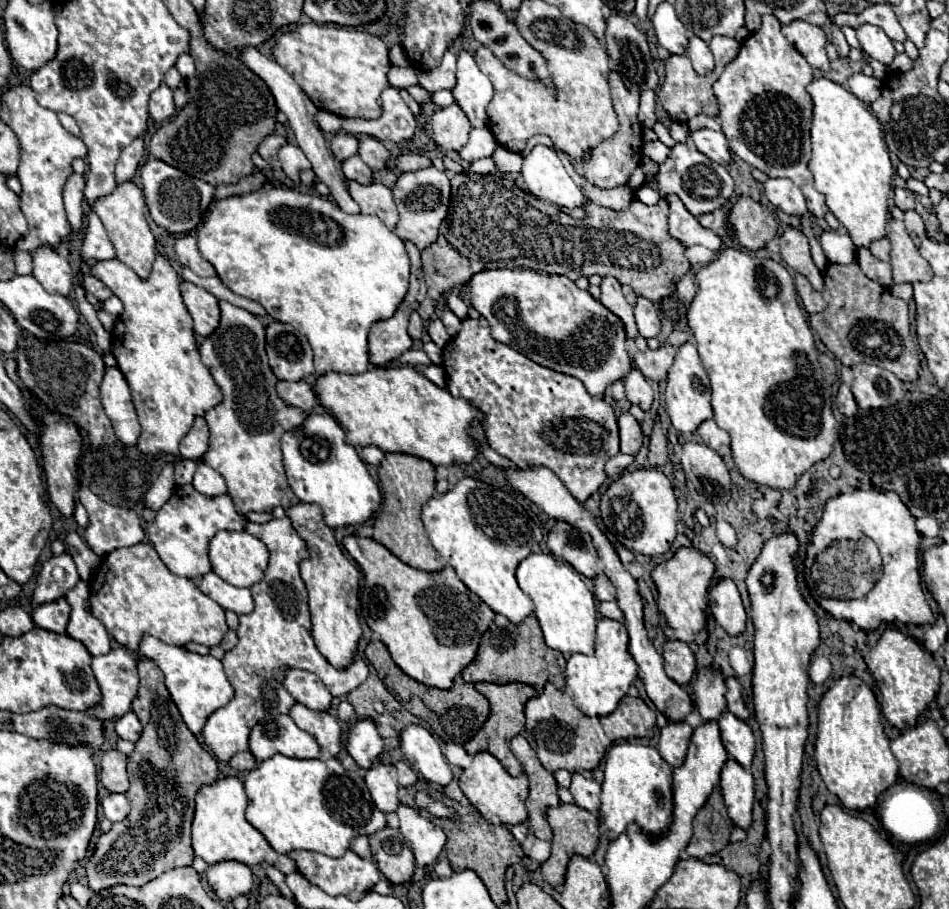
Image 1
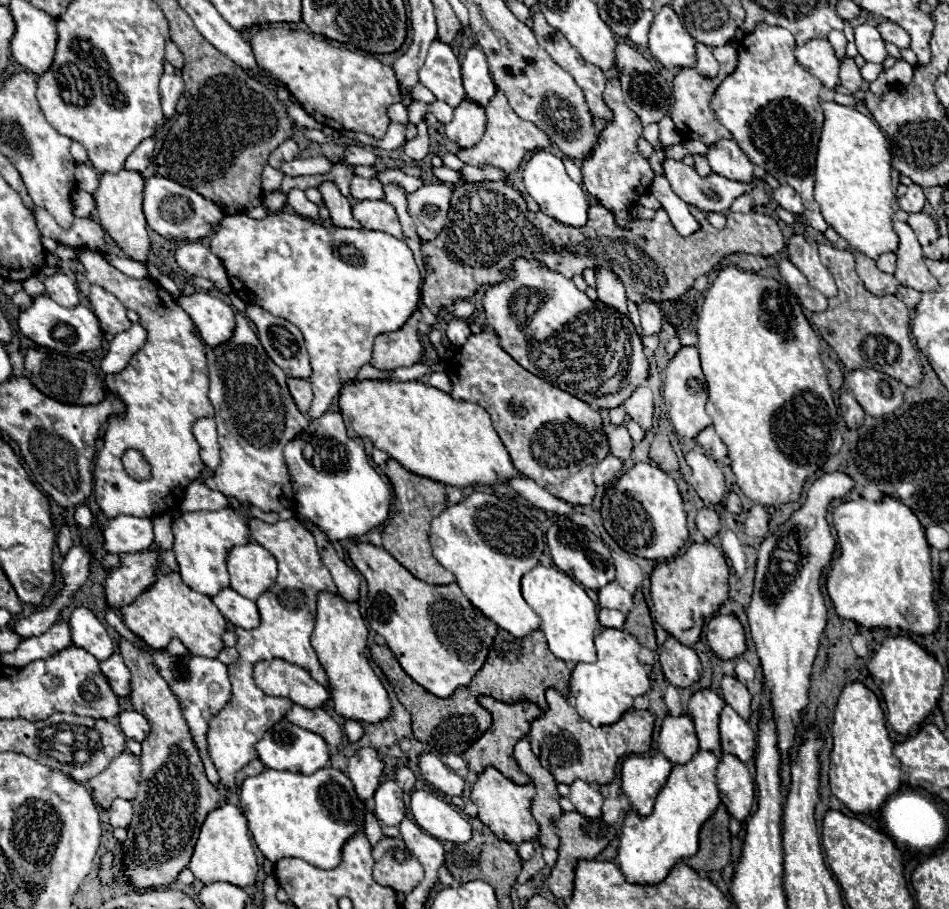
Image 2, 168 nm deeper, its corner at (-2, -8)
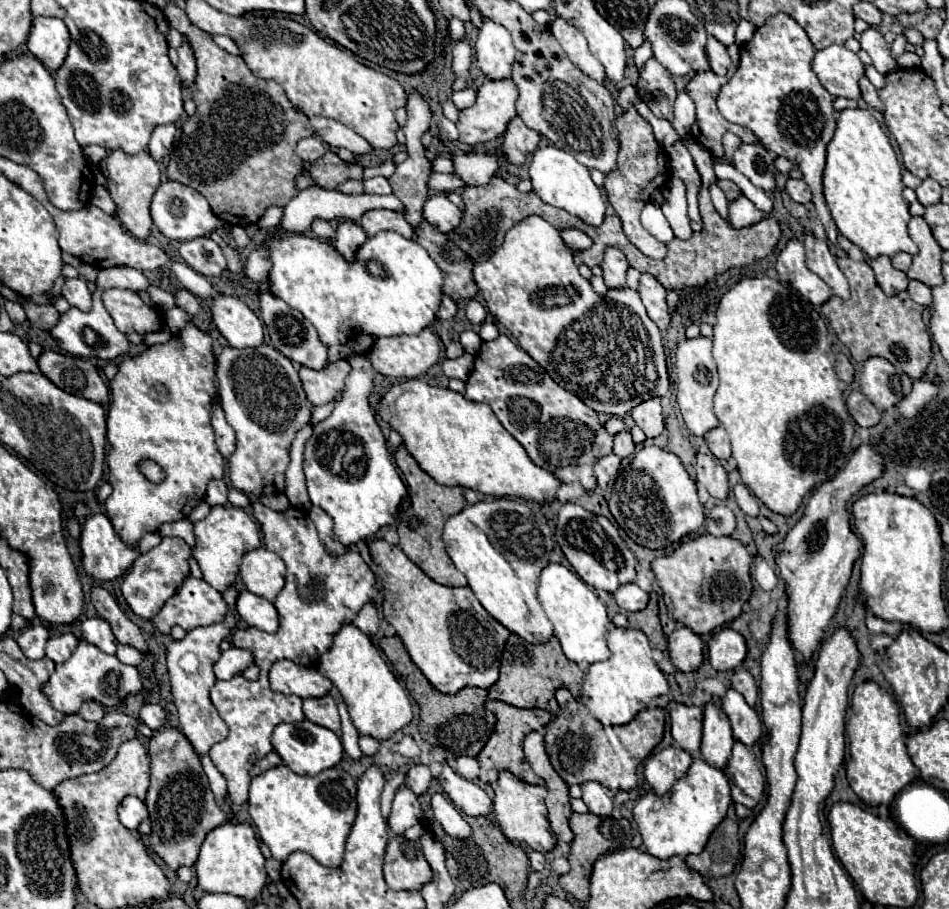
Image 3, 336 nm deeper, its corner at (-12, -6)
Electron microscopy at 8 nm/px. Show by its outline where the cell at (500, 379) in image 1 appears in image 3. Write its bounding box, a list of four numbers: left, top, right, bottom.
[464,334,612,492]

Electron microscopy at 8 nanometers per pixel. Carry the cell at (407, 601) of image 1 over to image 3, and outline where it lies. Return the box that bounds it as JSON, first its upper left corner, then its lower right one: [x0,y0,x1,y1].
[368,540,510,694]

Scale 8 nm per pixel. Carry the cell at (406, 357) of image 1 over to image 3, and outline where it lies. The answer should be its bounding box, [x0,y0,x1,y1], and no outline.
[300,360,350,406]

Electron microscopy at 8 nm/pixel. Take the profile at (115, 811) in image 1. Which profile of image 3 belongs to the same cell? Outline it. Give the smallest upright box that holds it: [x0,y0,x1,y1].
[118,796,148,830]

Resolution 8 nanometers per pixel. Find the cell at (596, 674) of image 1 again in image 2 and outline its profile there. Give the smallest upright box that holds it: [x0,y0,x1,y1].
[570,628,650,726]

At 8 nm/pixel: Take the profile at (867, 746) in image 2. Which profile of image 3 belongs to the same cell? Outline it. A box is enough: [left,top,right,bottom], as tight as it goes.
[846,682,918,806]

